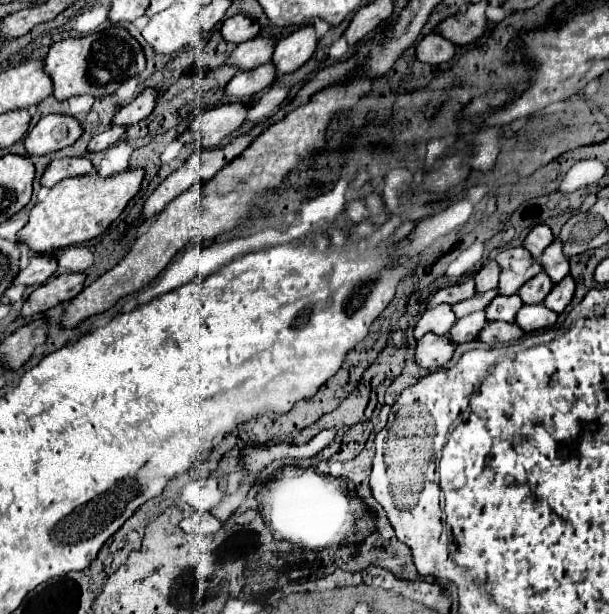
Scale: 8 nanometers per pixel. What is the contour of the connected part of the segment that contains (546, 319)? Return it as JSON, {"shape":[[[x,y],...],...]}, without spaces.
{"shape":[[[539,303],[539,305],[523,305],[521,311],[517,313],[515,323],[527,333],[529,331],[539,331],[539,329],[553,327],[557,323],[557,313],[551,311],[549,307],[545,307],[543,303]]]}

